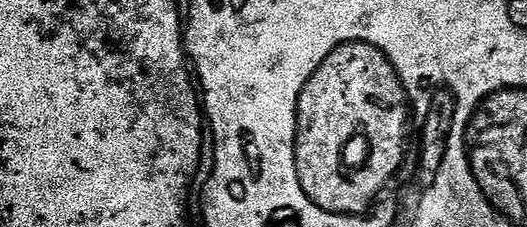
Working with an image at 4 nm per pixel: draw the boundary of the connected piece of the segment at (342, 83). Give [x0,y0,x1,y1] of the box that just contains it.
[293,45,405,209]

